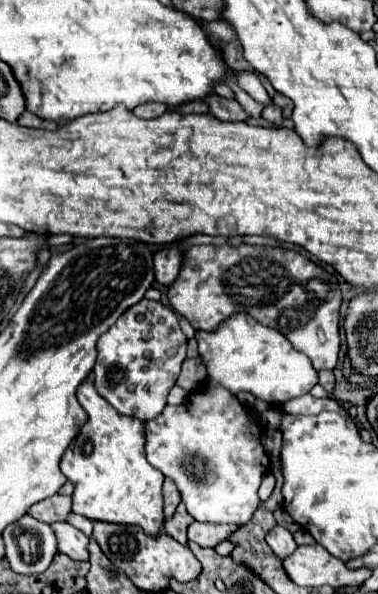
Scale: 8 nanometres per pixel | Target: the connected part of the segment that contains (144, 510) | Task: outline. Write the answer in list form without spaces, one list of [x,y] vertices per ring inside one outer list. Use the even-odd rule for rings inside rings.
[[[90,379],[78,387],[78,401],[88,413],[86,425],[82,425],[76,439],[68,445],[60,469],[62,473],[74,483],[72,495],[72,509],[78,515],[84,515],[92,521],[110,521],[110,523],[126,523],[126,525],[140,525],[148,535],[156,535],[162,529],[164,515],[162,515],[162,473],[154,469],[144,453],[144,423],[118,413],[96,389]]]

